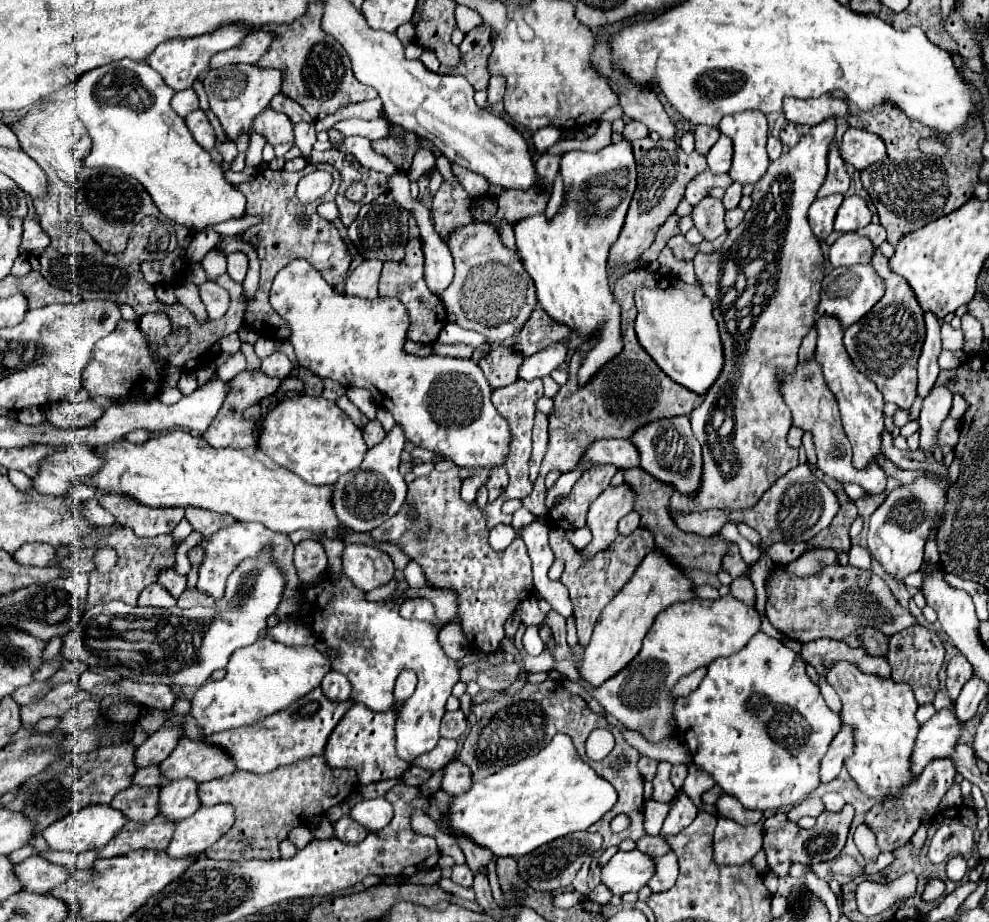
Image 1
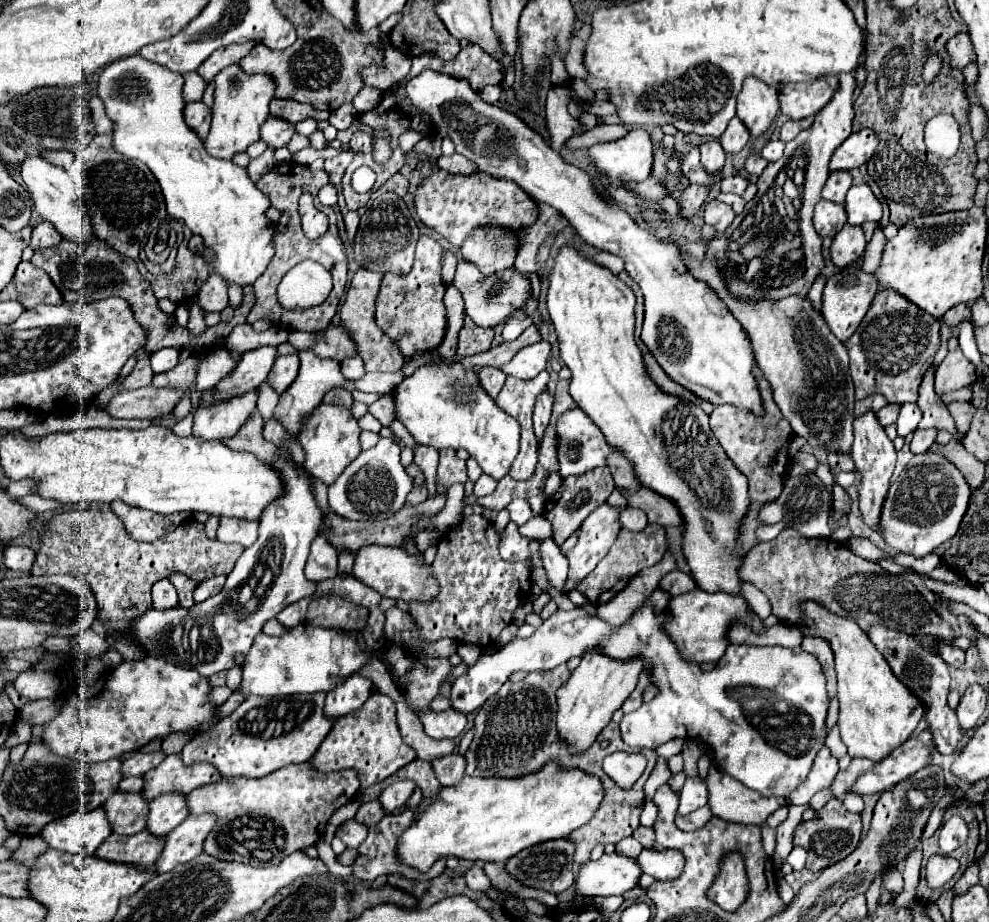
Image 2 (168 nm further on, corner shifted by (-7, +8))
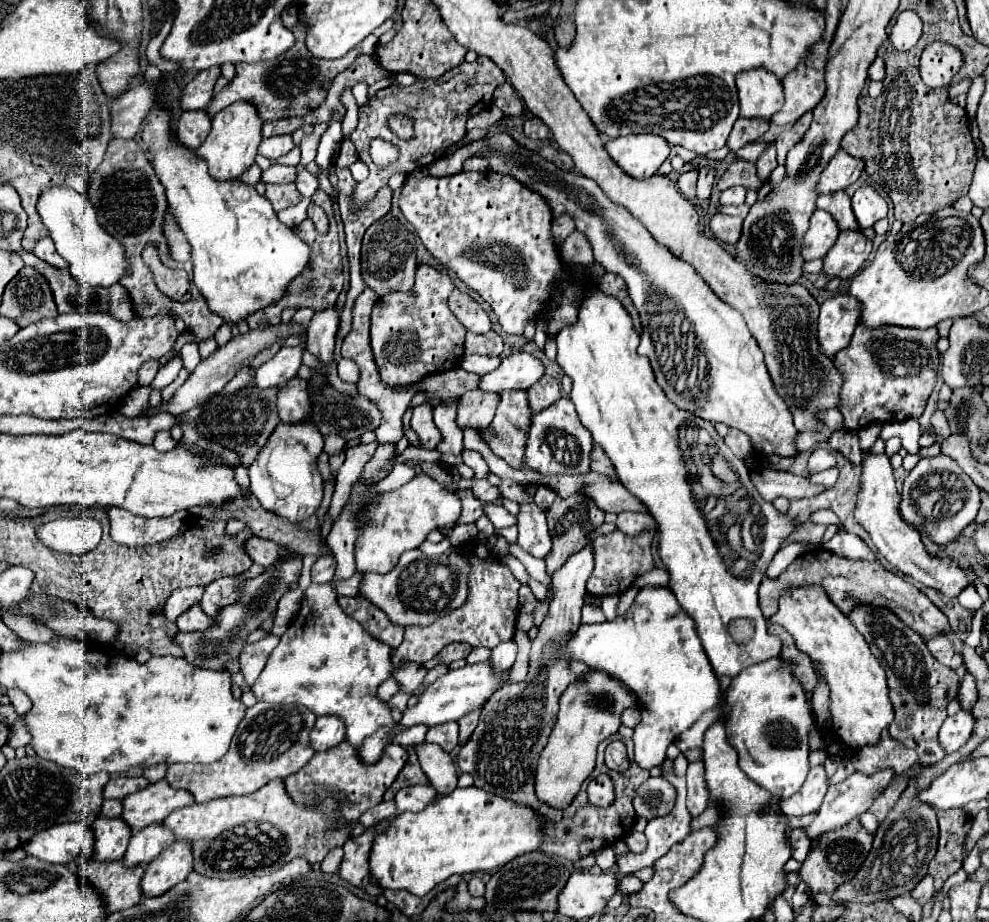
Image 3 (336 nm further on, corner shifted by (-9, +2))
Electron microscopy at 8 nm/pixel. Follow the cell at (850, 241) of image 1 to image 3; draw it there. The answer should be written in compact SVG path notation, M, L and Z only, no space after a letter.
M843 230L829 254L823 258L823 272L829 278L853 278L863 268L869 252L871 240L867 240L861 232Z

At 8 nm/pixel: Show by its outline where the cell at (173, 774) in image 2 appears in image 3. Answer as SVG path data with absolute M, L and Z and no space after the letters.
M161 780L123 798L121 818L131 830L141 830L149 824L163 822L173 810L189 804L193 804L193 796L189 796L189 792L175 790L165 780Z

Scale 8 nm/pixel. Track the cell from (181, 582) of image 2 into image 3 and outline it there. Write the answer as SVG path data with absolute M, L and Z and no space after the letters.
M191 606L185 614L177 618L177 626L181 632L193 632L193 630L207 630L211 626L211 618L201 610L201 606Z

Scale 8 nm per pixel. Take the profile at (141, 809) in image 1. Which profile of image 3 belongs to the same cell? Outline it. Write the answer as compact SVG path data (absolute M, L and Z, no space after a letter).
M97 818L93 824L93 834L95 834L95 848L91 854L91 860L99 860L99 862L111 862L111 860L121 860L129 838L133 836L133 832L129 830L129 826L117 818Z

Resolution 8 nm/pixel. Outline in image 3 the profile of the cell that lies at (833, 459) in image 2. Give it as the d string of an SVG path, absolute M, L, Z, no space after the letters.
M837 430L833 432L829 446L839 450L843 456L847 456L851 462L861 462L861 448L857 444L857 434L853 432L845 432L845 430Z

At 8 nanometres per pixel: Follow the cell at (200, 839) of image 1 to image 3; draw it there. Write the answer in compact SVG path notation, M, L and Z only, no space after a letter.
M173 842L165 852L161 852L151 864L145 866L145 874L141 878L143 896L155 898L157 894L165 894L177 882L183 882L193 870L193 852L187 842Z

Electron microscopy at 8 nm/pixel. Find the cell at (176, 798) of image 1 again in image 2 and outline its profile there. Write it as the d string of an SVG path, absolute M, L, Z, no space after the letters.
M167 792L165 796L155 796L155 800L149 802L147 830L155 836L165 836L187 816L187 796L183 796L181 792Z

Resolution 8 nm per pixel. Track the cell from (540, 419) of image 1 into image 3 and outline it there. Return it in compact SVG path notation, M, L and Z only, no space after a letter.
M543 374L529 390L527 390L527 394L529 394L529 406L531 406L531 410L533 412L541 412L541 410L545 410L547 406L551 406L551 404L555 404L559 398L561 398L561 386L559 386L559 382L553 378L553 376L549 376L549 374Z

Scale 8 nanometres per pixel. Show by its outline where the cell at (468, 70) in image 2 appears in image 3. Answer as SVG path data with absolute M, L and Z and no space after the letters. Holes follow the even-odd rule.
M479 56L473 64L463 62L437 80L419 78L413 86L407 86L407 88L395 84L391 88L379 90L373 98L369 98L363 106L359 106L359 126L351 134L351 142L355 144L359 158L369 166L369 178L357 184L355 194L353 194L357 198L355 202L357 204L359 202L363 204L365 200L369 202L373 198L373 194L377 194L377 190L383 188L387 184L387 180L397 172L411 174L415 168L427 168L429 164L439 160L451 144L461 142L465 138L465 120L471 114L471 110L479 104L489 106L495 88L501 86L503 82L505 82L503 70L497 68L489 58ZM467 78L475 78L477 84L467 86L465 84ZM395 112L411 116L411 120L415 124L415 138L413 140L403 142L387 128L387 120ZM373 138L383 138L383 140L395 144L399 148L399 158L385 168L379 168L377 164L373 164L373 160L369 156L369 144Z

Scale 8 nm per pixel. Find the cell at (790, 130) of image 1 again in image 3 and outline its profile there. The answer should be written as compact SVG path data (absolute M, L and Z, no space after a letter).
M809 114L803 116L799 122L795 122L791 128L783 130L783 132L777 136L775 146L777 146L777 162L779 162L779 164L785 164L787 152L805 136L807 128L809 128Z

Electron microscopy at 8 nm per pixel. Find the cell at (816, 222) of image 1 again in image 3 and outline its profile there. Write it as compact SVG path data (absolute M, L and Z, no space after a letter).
M815 210L811 216L809 230L805 232L801 242L803 260L823 258L835 244L837 236L839 236L839 226L833 220L833 216L829 216L825 210Z

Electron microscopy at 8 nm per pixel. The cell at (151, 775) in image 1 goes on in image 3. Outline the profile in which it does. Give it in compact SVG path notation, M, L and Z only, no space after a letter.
M105 800L103 804L101 804L103 808L101 808L101 818L119 818L121 816L121 802L119 800Z

